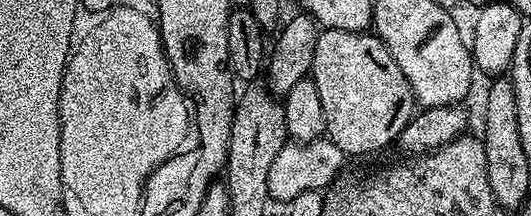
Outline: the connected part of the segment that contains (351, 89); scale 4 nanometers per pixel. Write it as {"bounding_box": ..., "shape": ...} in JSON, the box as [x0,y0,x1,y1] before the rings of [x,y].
{"bounding_box":[310,30,417,156],"shape":[[[323,30],[319,35],[310,78],[317,84],[317,92],[321,96],[321,108],[325,108],[326,137],[341,148],[346,156],[352,154],[375,154],[387,145],[394,143],[399,133],[407,127],[417,110],[413,92],[409,88],[409,80],[405,80],[405,72],[397,68],[397,60],[385,48],[379,35],[374,32],[345,32],[344,30]]]}

